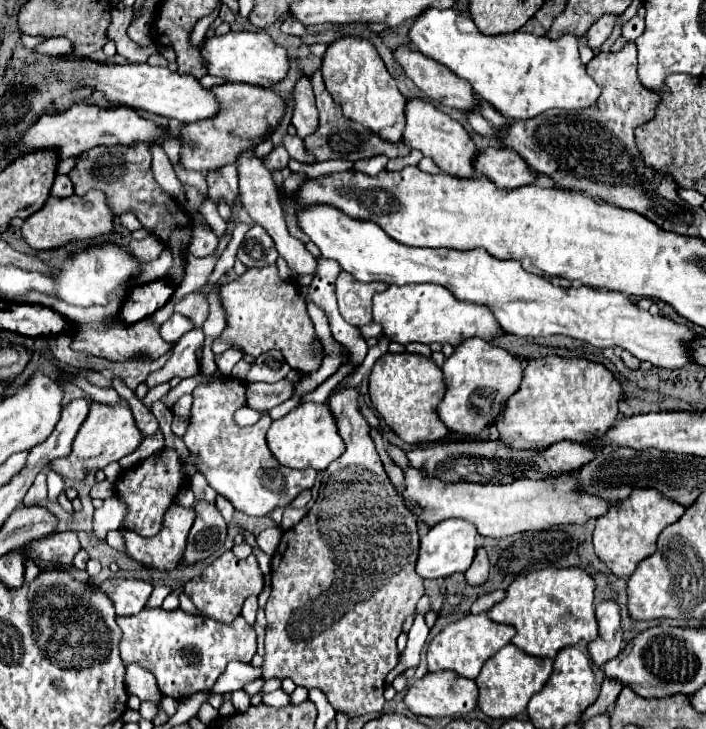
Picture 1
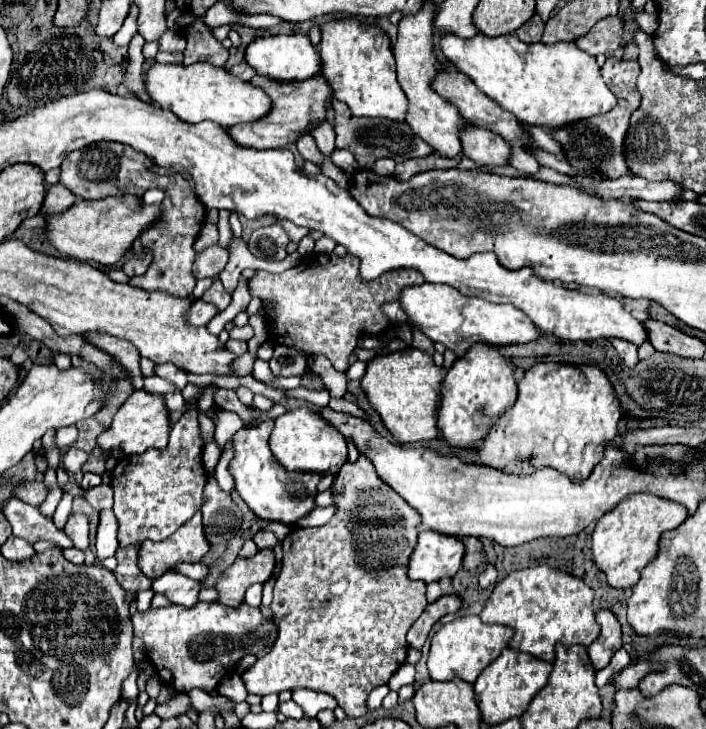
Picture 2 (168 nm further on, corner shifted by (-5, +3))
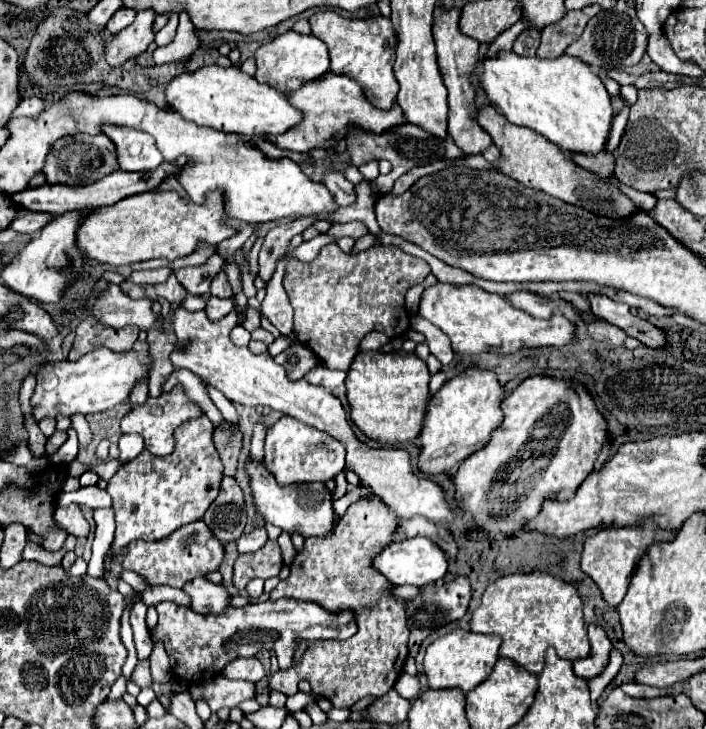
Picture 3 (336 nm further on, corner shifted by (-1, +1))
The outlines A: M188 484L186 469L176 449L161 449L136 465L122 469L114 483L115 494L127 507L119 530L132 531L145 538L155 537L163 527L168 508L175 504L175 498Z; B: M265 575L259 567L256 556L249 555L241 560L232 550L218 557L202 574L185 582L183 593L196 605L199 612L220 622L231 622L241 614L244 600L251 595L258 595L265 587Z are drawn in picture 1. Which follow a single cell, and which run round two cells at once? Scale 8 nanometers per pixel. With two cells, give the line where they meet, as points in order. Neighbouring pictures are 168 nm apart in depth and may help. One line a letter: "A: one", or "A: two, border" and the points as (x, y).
A: one
B: one

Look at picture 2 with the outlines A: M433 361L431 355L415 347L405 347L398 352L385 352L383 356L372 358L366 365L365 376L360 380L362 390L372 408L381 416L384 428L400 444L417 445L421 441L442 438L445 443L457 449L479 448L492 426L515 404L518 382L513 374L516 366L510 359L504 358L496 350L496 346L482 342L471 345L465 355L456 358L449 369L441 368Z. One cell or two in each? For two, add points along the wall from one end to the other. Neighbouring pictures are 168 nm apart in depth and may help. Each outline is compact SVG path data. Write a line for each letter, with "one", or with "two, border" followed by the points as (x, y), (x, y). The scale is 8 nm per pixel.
A: two, border (446, 369), (440, 383), (440, 398), (436, 411), (436, 425), (441, 437)

